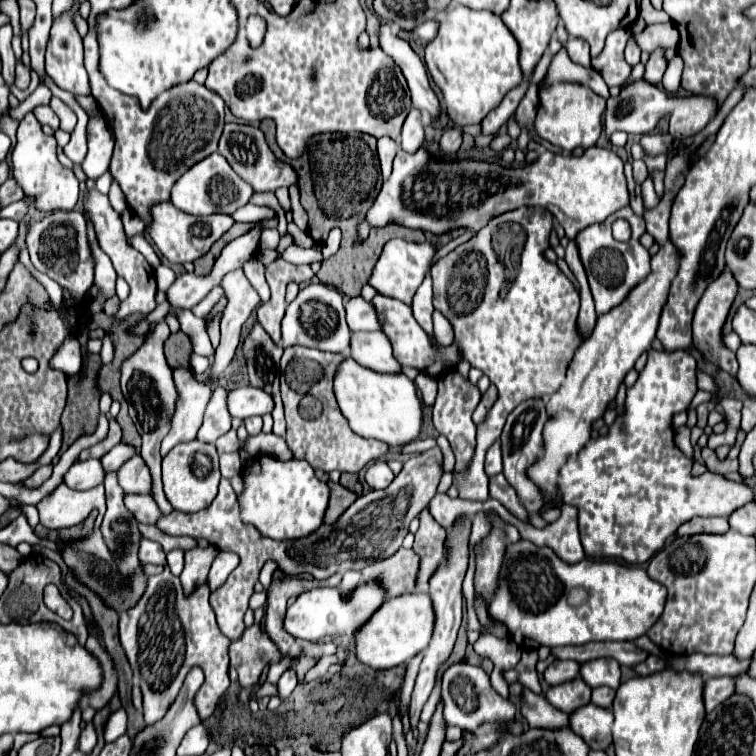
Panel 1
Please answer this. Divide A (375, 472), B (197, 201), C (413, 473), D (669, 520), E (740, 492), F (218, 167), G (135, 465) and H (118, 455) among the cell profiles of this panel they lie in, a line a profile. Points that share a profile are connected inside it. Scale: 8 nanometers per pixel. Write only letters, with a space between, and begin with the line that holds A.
A
B F
C
D E
G
H

